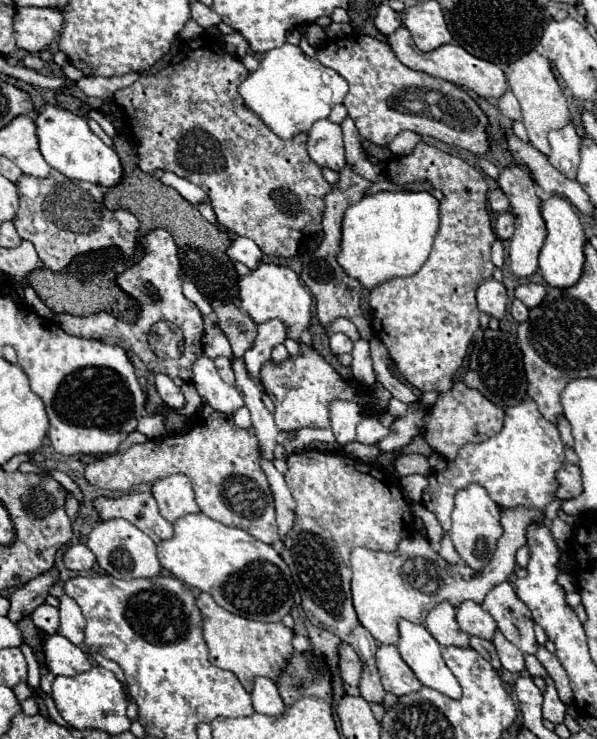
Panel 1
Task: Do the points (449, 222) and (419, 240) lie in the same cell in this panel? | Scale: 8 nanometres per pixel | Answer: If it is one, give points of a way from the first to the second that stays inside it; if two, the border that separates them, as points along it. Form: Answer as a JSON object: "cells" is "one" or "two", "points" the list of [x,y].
{"cells":"two","points":[[384,282],[388,282],[392,278],[413,276],[418,270],[422,269],[422,266],[429,258],[434,238],[439,228],[439,202]]}

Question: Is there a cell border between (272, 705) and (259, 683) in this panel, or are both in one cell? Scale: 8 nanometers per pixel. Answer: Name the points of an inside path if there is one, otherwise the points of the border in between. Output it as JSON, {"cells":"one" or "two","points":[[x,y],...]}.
{"cells":"one","points":[[267,708],[261,693]]}

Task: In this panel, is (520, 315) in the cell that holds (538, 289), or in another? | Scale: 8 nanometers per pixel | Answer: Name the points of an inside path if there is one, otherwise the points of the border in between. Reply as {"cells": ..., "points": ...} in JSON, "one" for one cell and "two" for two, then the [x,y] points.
{"cells":"two","points":[[512,297],[516,297],[518,300],[521,300],[525,305],[527,305],[529,309]]}

